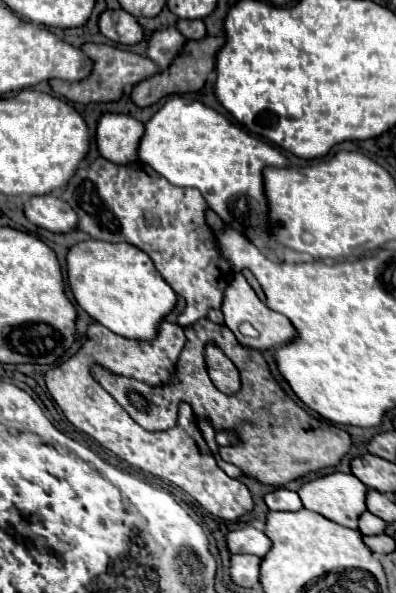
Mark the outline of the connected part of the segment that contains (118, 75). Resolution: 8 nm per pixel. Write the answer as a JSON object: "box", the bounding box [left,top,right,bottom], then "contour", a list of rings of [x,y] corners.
{"box":[50,44,156,104],"contour":[[[82,44],[80,50],[92,60],[92,72],[88,78],[84,78],[82,82],[66,82],[66,80],[50,80],[50,88],[58,94],[64,96],[70,102],[80,102],[80,104],[90,104],[90,102],[110,102],[110,100],[118,100],[122,96],[122,90],[126,86],[134,86],[140,80],[152,76],[156,72],[156,66],[152,60],[148,60],[146,56],[134,54],[134,52],[126,52],[108,44]]]}

